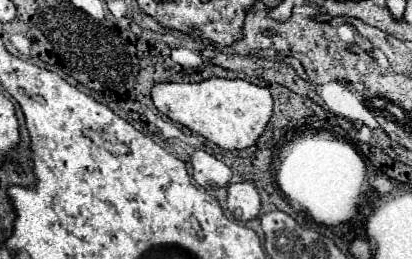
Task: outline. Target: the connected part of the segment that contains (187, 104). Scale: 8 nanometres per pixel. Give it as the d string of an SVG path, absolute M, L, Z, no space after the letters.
M210 78L204 82L160 82L152 88L152 102L160 114L186 126L190 132L204 136L224 150L244 150L256 144L272 118L272 96L268 88L254 86L246 80Z

